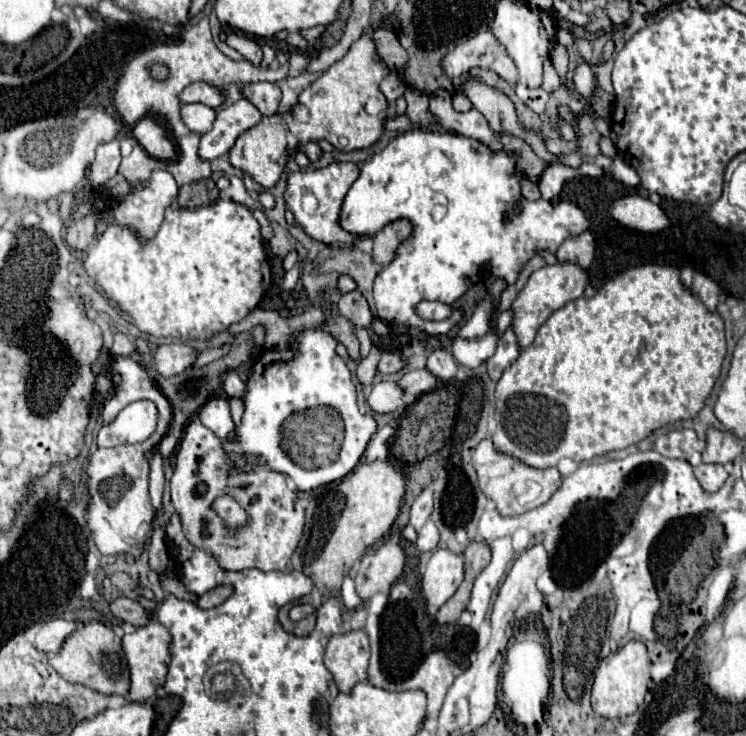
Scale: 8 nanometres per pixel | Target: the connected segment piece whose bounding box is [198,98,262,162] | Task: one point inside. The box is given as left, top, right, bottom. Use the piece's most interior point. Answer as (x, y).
(241, 115)

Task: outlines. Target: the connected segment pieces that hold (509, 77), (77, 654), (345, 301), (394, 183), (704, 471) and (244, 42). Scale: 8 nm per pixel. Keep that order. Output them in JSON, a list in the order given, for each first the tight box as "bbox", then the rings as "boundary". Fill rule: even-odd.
[{"bbox":[444,30,518,86],"boundary":[[[490,30],[476,32],[444,58],[444,72],[450,78],[460,76],[474,66],[490,68],[512,86],[516,84],[518,70],[514,68],[514,60],[506,56],[506,48],[494,40],[494,34]]]},{"bbox":[50,622,130,696],"boundary":[[[90,622],[90,624],[84,624],[80,630],[76,630],[64,642],[64,648],[60,650],[60,654],[50,660],[50,664],[64,680],[72,684],[82,684],[106,696],[110,694],[126,696],[126,692],[130,690],[130,670],[122,652],[122,640],[112,632],[112,628],[100,622]]]},{"bbox":[338,290,372,356],"boundary":[[[358,290],[348,292],[340,298],[338,312],[352,322],[354,334],[360,340],[360,354],[368,356],[370,346],[372,346],[372,340],[370,340],[370,334],[368,334],[368,328],[372,324],[372,314],[370,314],[366,298]]]},{"bbox":[340,130,590,336],"boundary":[[[406,130],[396,138],[392,138],[386,148],[376,152],[370,162],[362,164],[360,176],[348,190],[342,204],[340,212],[342,228],[354,234],[362,232],[362,236],[372,238],[380,230],[380,226],[384,226],[384,220],[408,218],[414,226],[412,236],[404,244],[400,244],[394,262],[390,262],[388,268],[378,272],[374,280],[374,300],[380,320],[388,324],[398,322],[408,328],[416,326],[432,336],[447,335],[460,322],[463,311],[454,308],[452,315],[443,321],[422,320],[414,312],[414,306],[420,300],[456,302],[478,280],[480,268],[487,265],[489,259],[490,272],[494,276],[502,278],[502,266],[505,266],[505,282],[509,285],[516,284],[523,267],[532,256],[536,254],[542,258],[554,256],[564,240],[580,236],[588,230],[590,222],[582,212],[582,208],[568,201],[560,201],[553,206],[548,200],[526,200],[522,196],[522,180],[526,180],[526,174],[518,170],[518,158],[514,156],[514,152],[508,150],[496,152],[490,150],[480,140],[454,132]]]},{"bbox":[694,464,728,494],"boundary":[[[700,464],[694,468],[694,474],[696,474],[700,486],[708,494],[718,492],[724,486],[724,482],[728,480],[728,472],[720,464]]]},{"bbox":[226,34,262,66],"boundary":[[[230,34],[226,38],[226,44],[230,44],[232,48],[236,48],[254,66],[260,66],[260,62],[262,62],[262,50],[260,50],[260,44],[256,40],[242,38],[242,34]]]}]

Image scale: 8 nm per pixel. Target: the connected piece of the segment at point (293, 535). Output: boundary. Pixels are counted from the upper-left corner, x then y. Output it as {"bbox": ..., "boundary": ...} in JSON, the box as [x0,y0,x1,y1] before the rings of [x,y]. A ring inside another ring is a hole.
{"bbox":[172,418,306,570],"boundary":[[[196,418],[186,426],[186,434],[176,454],[172,504],[182,518],[188,540],[196,548],[214,556],[224,570],[284,570],[302,538],[306,520],[298,492],[292,488],[288,476],[270,472],[270,466],[264,460],[258,460],[254,472],[238,472],[238,476],[230,476],[230,460],[226,460],[226,452],[222,452],[222,440]],[[226,492],[246,508],[246,516],[250,516],[246,528],[226,532],[226,524],[222,524],[222,518],[214,512],[214,500],[226,496]]]}

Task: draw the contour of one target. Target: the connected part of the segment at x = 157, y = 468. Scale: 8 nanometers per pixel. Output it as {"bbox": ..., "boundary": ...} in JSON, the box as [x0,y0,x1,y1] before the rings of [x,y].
{"bbox":[150,452,164,514],"boundary":[[[156,452],[150,460],[150,496],[152,496],[152,506],[156,514],[164,510],[162,494],[164,494],[164,470],[162,470],[162,456],[160,452]]]}

